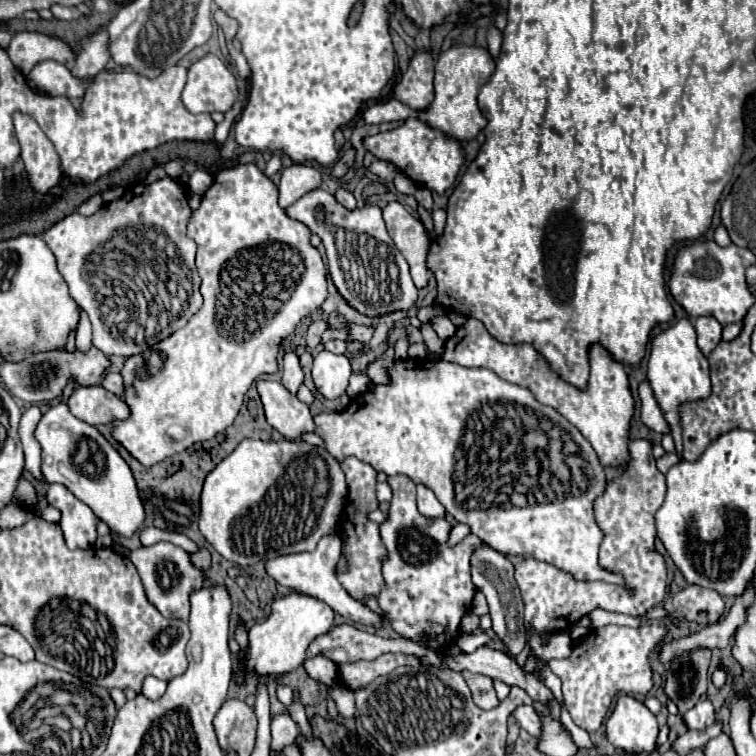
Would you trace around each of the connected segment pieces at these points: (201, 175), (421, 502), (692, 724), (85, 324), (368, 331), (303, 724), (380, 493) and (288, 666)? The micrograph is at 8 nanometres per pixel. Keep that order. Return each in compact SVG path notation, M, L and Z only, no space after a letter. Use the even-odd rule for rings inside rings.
M197 169L195 173L189 175L189 189L191 189L191 193L203 195L211 187L211 183L213 183L213 177L205 169Z
M417 485L417 507L419 507L419 513L429 519L445 517L445 507L439 503L435 493L423 485Z
M701 699L693 709L689 709L685 713L685 723L689 729L705 729L711 723L715 723L717 715L715 715L715 707L709 699Z
M81 311L81 321L79 321L79 327L77 327L75 341L77 341L79 351L91 349L91 323L89 323L89 317L85 315L85 311Z
M347 325L349 331L349 341L359 341L359 343L367 343L373 335L373 327L365 327L365 325Z
M295 697L295 701L293 701L293 705L291 705L291 707L287 707L287 711L289 711L289 715L299 723L301 733L311 741L311 739L313 739L313 731L311 731L311 725L309 725L307 717L305 717L305 707L297 701L297 697Z
M377 483L377 501L379 501L379 509L385 513L391 501L391 489L387 483Z
M289 593L281 599L275 599L271 615L249 629L249 645L237 653L239 661L239 669L235 671L237 681L243 683L247 675L265 677L295 671L305 661L307 645L315 637L327 633L331 625L333 625L333 609L323 601L317 601L301 593Z

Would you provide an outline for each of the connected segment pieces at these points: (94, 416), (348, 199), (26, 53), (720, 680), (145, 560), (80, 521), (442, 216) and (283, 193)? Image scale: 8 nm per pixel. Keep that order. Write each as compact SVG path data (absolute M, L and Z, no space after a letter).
M101 385L99 387L75 387L67 399L69 411L89 423L89 425L107 425L115 419L127 419L129 407L121 397L111 395Z
M339 187L339 189L335 191L335 199L337 199L343 207L347 207L347 209L355 209L355 207L357 207L357 201L355 201L353 193L347 191L347 189L343 189L343 187Z
M41 33L13 35L7 47L7 55L21 73L29 73L39 61L45 59L53 59L57 63L69 63L75 59L73 49L65 41Z
M719 665L719 667L713 671L711 681L713 681L713 685L715 685L717 689L723 689L723 687L727 685L727 681L729 681L729 671L727 671L723 665Z
M159 541L155 545L149 547L139 547L129 551L129 559L135 565L143 585L145 585L145 593L147 599L159 609L159 613L167 619L189 619L189 611L191 611L191 591L199 591L199 587L203 587L203 583L207 581L205 573L193 565L191 555L187 551L183 551L181 547L175 547L169 541Z
M49 485L45 499L51 507L61 511L59 525L63 529L67 547L87 549L95 545L99 519L83 501L75 499L75 495L71 495L71 491L67 491L63 485Z
M438 209L432 213L433 222L434 222L434 229L431 238L436 238L441 233L443 233L443 229L446 223L446 211L443 209Z
M291 165L281 171L279 183L279 205L287 209L297 199L301 199L307 191L313 191L321 185L321 177L315 167L309 165Z

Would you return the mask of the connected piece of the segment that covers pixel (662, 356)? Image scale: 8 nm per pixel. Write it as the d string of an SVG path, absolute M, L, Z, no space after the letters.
M681 319L679 323L671 325L667 331L657 335L651 343L651 357L649 357L649 371L647 381L651 383L653 395L659 403L659 409L663 411L663 417L667 419L671 427L671 435L675 439L677 453L681 453L681 405L693 403L699 399L707 399L711 395L711 379L709 379L709 363L705 355L699 351L695 341L695 329L689 319Z

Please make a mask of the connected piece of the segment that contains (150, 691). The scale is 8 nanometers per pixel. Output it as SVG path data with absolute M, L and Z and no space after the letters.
M147 677L143 681L143 695L147 699L159 699L167 689L167 683L161 681L161 679L155 679L155 677Z

